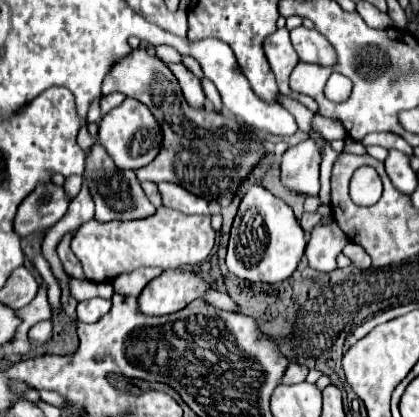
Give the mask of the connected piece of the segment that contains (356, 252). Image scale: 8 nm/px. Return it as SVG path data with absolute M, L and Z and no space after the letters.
M349 242L349 244L345 246L343 254L345 254L347 258L351 258L351 262L353 262L357 268L369 268L369 266L371 266L371 256L369 256L359 244L355 244L355 242Z

